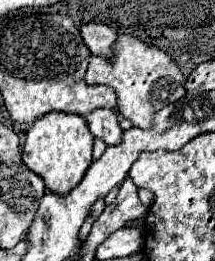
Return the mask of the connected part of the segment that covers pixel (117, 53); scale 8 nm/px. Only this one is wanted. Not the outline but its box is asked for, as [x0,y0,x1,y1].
[86,35,186,129]

